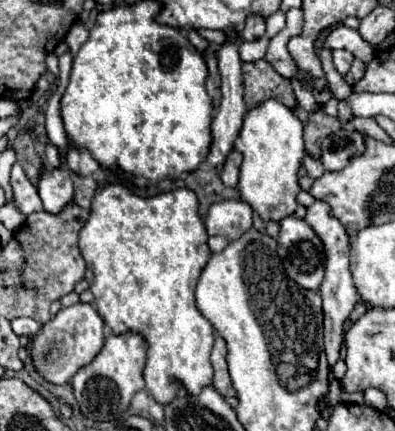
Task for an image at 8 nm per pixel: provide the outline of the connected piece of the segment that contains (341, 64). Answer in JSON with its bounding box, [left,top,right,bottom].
[332,50,354,74]

